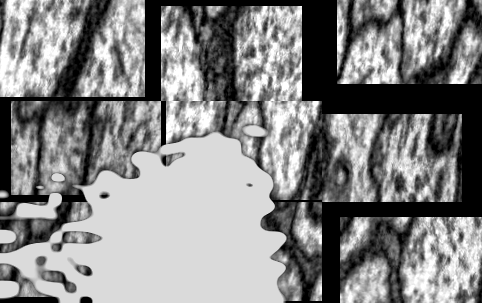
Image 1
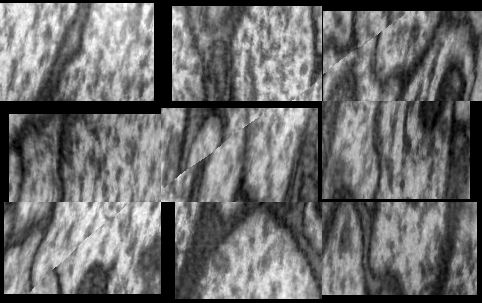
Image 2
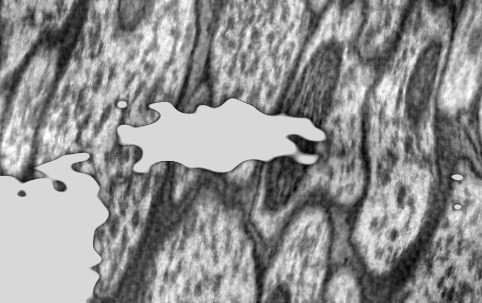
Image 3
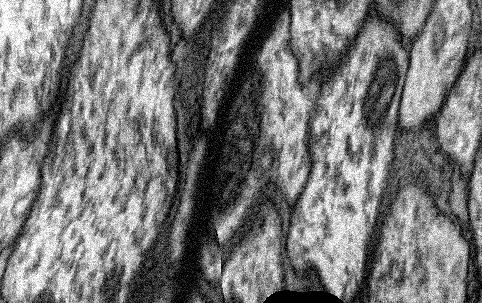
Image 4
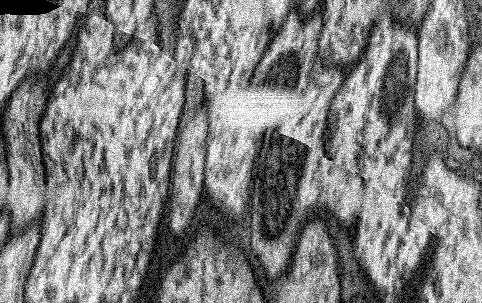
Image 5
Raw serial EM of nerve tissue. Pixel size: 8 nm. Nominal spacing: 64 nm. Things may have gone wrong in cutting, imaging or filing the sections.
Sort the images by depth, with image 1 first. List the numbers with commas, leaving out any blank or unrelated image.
1, 4, 2, 5, 3

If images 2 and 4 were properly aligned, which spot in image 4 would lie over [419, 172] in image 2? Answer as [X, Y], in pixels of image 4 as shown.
[354, 163]

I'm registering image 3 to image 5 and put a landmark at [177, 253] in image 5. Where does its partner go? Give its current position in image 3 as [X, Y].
[179, 224]

